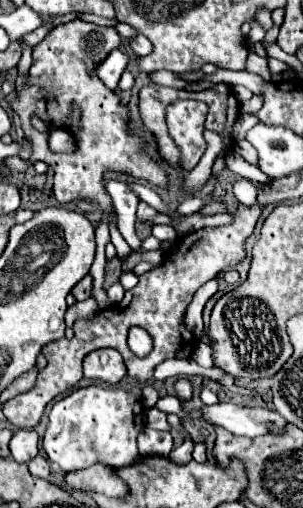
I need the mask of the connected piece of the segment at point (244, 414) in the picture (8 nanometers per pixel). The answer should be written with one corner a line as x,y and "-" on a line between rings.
200,386
194,392
193,399
183,403
183,409
187,413
201,411
203,421
211,421
235,435
247,435
247,437
257,437
265,433
285,433
287,421
275,409
239,407
233,403
217,403
209,407
201,403
199,393

